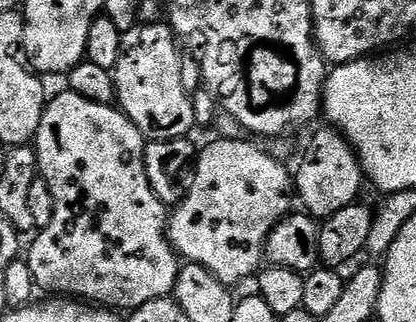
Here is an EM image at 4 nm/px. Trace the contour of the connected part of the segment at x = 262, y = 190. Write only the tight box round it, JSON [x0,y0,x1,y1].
[167,137,293,285]

